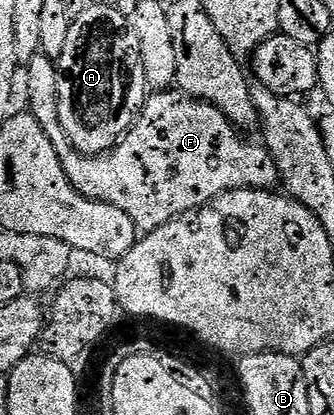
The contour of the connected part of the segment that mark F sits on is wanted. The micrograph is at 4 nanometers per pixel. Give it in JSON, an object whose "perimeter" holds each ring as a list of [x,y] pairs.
{"perimeter":[[[40,53],[31,57],[24,68],[25,87],[29,90],[28,114],[39,121],[43,133],[55,145],[55,153],[59,153],[59,161],[63,165],[63,173],[71,181],[71,185],[88,199],[100,203],[115,205],[115,209],[123,209],[131,221],[135,221],[138,232],[148,233],[167,225],[173,219],[179,219],[198,211],[210,203],[215,196],[224,191],[235,189],[255,189],[267,191],[276,188],[279,183],[277,162],[271,157],[269,148],[260,142],[252,143],[244,139],[242,132],[233,126],[231,120],[215,105],[203,100],[193,99],[178,89],[154,91],[146,98],[137,120],[130,125],[128,131],[117,140],[117,144],[104,155],[85,155],[70,143],[62,127],[62,112],[59,110],[57,95],[57,64]]]}

